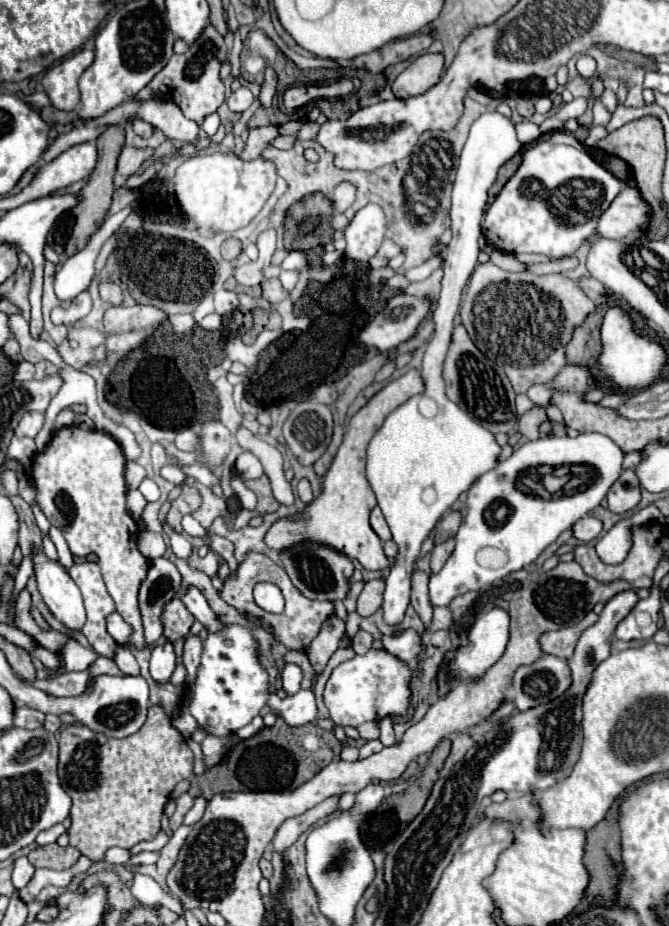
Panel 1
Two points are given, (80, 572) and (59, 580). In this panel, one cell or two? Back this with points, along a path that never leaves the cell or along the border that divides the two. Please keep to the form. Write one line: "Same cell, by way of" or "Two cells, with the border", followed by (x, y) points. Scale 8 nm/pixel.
Two cells, with the border (67, 568), (70, 577), (81, 589), (83, 604), (86, 610), (86, 622), (79, 631)

